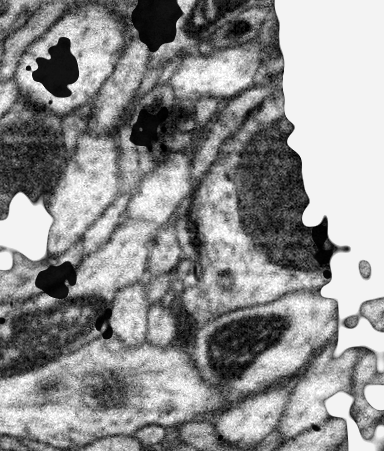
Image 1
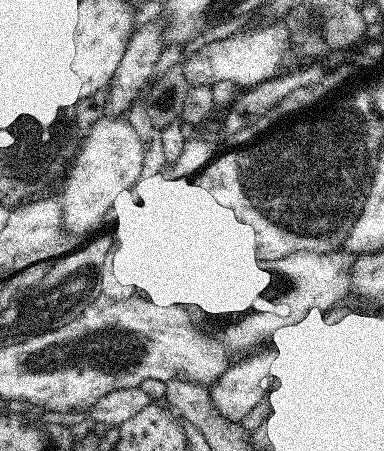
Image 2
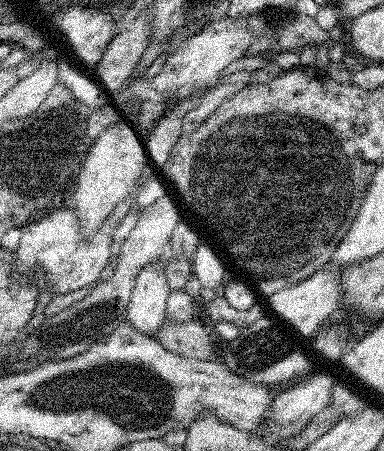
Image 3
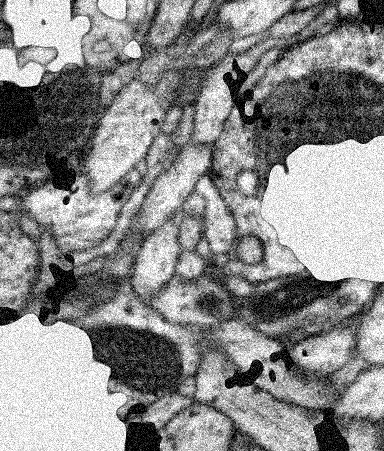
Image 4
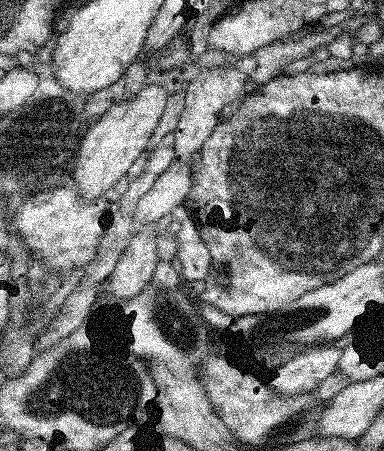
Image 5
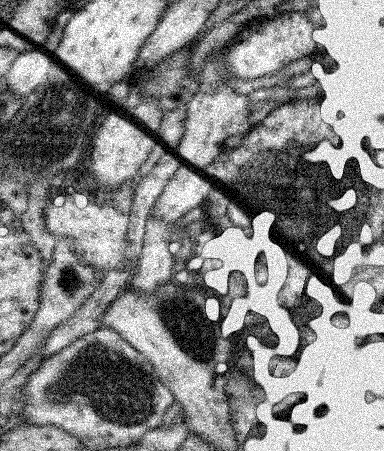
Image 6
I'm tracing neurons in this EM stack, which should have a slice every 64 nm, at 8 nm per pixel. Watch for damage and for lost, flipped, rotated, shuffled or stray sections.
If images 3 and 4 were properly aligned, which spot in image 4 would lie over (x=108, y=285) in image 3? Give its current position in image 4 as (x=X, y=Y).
(x=106, y=257)

